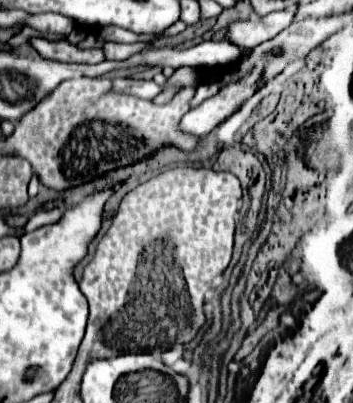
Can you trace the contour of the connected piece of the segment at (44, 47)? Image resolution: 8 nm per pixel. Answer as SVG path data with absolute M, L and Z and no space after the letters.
M32 37L28 43L46 59L66 61L66 63L100 63L104 61L102 49L78 49L76 45L68 43L68 39L50 41L44 37Z

